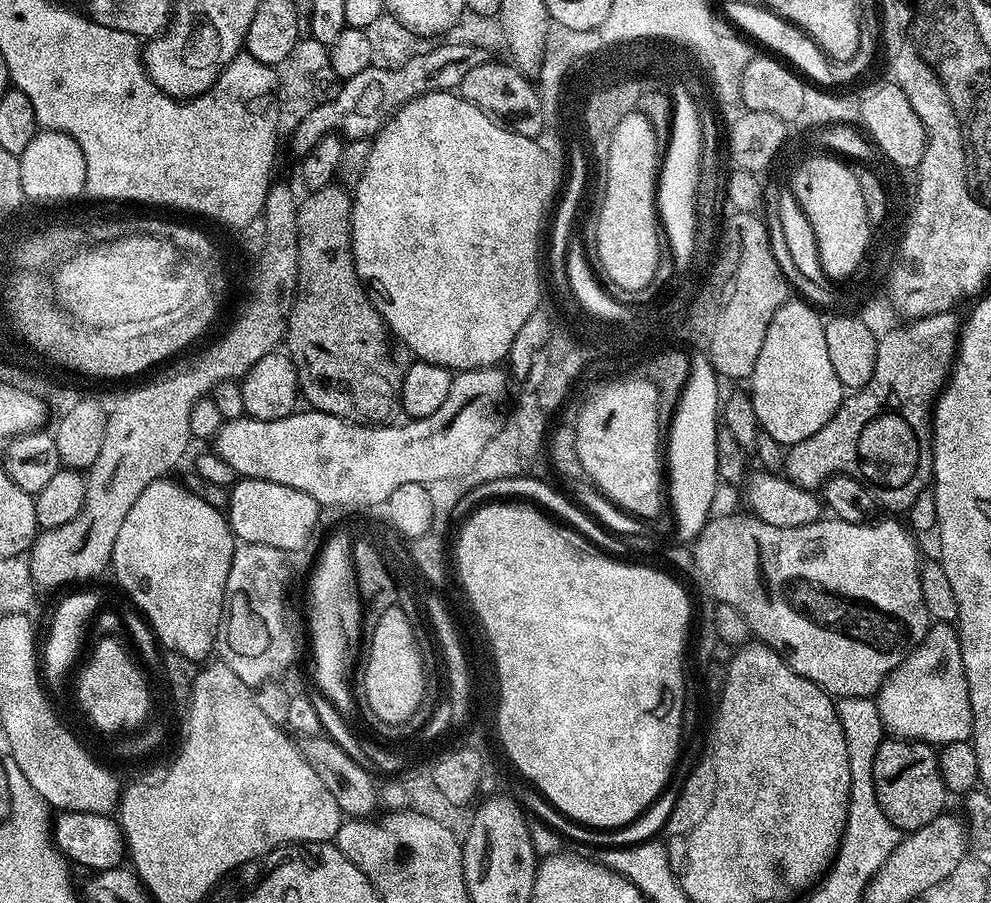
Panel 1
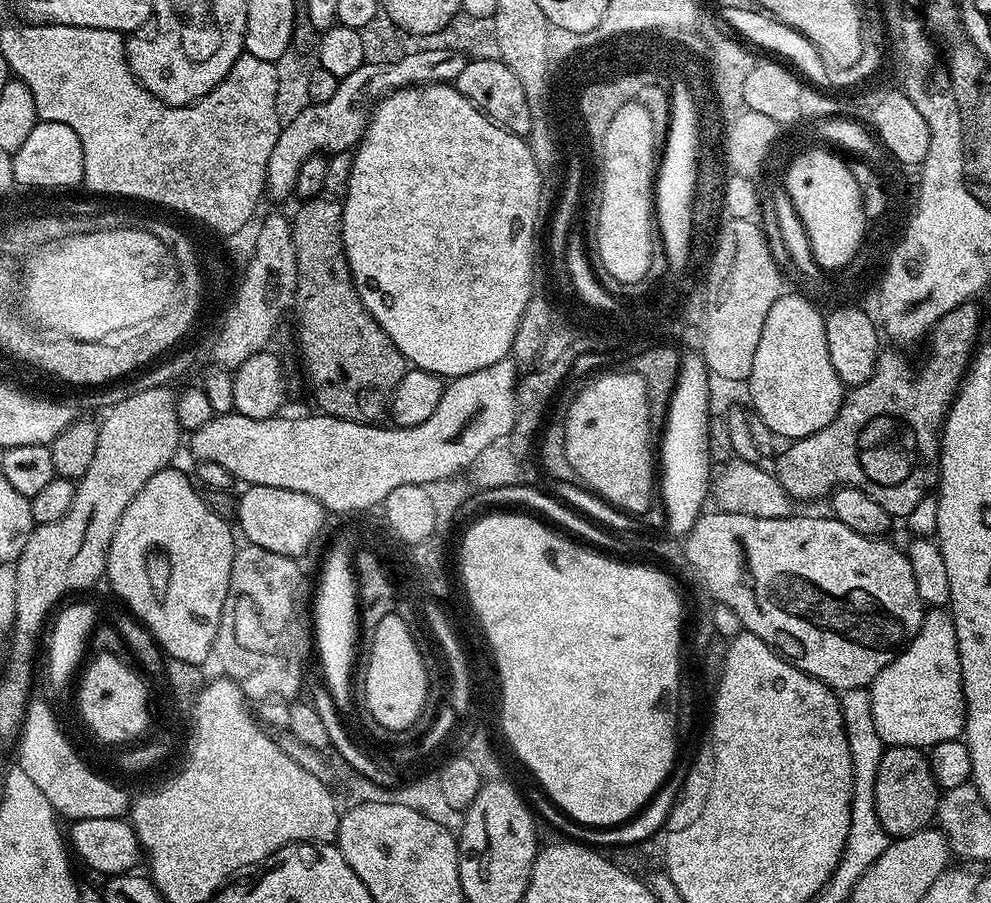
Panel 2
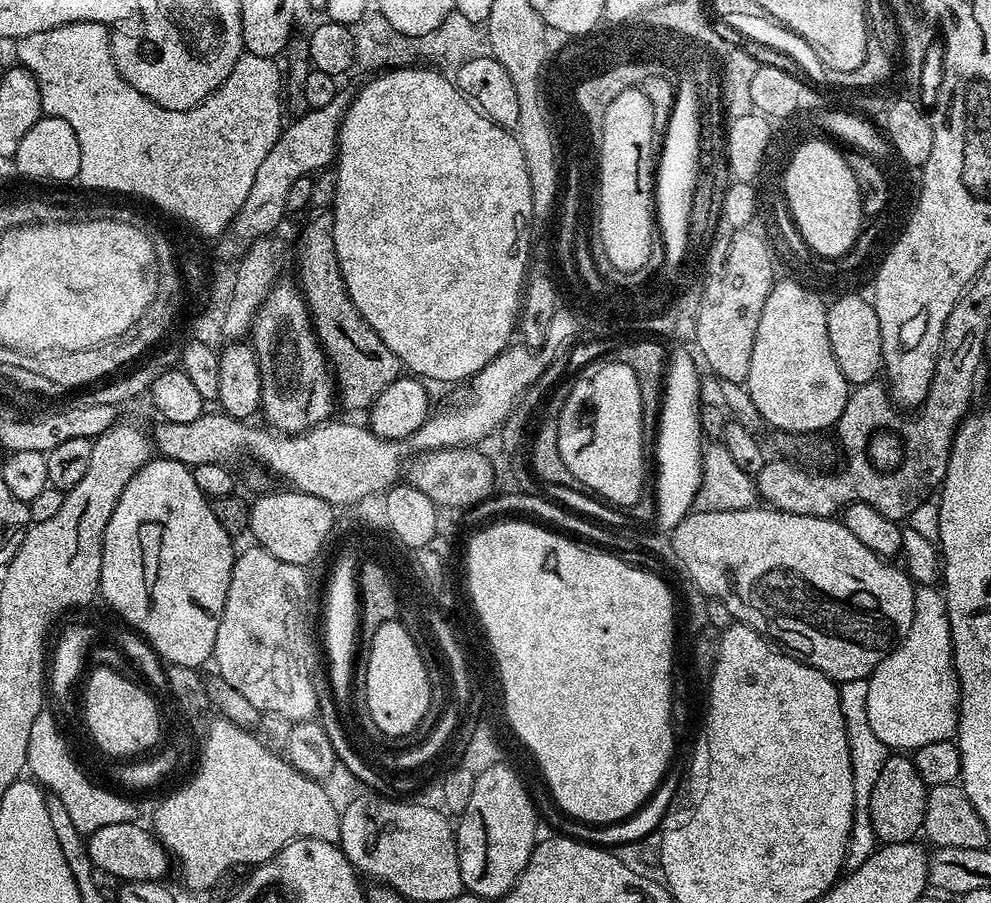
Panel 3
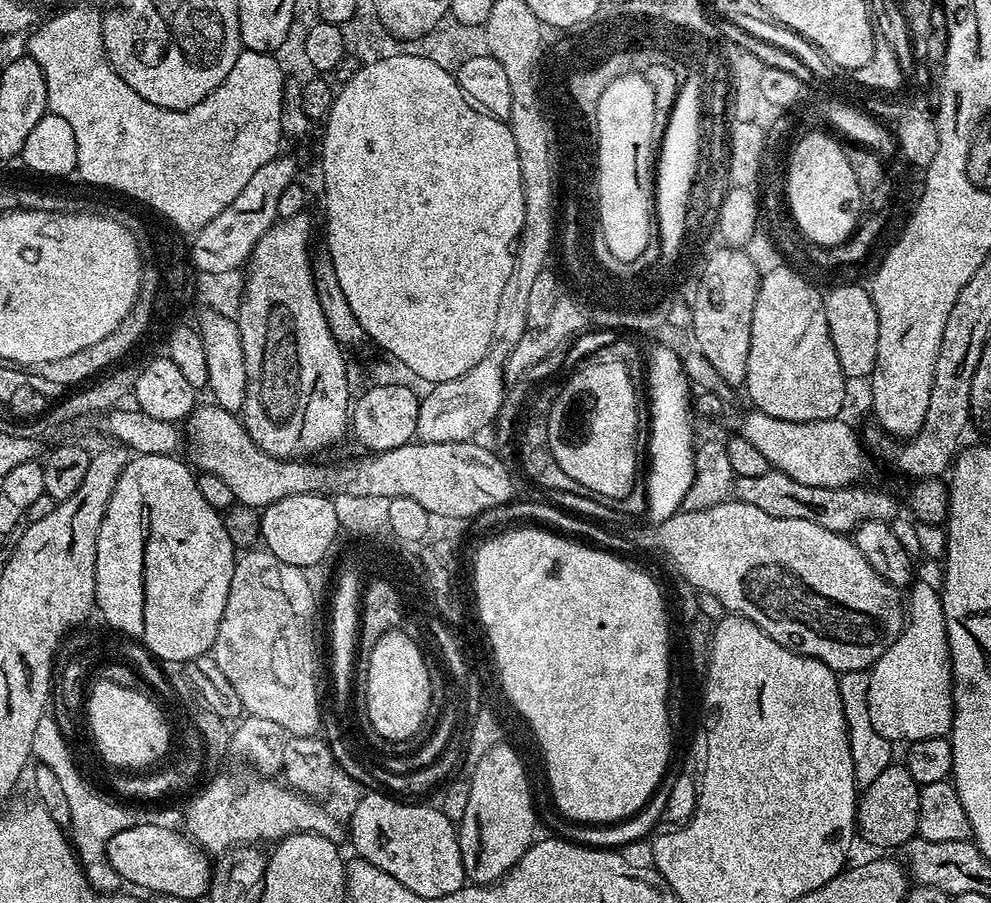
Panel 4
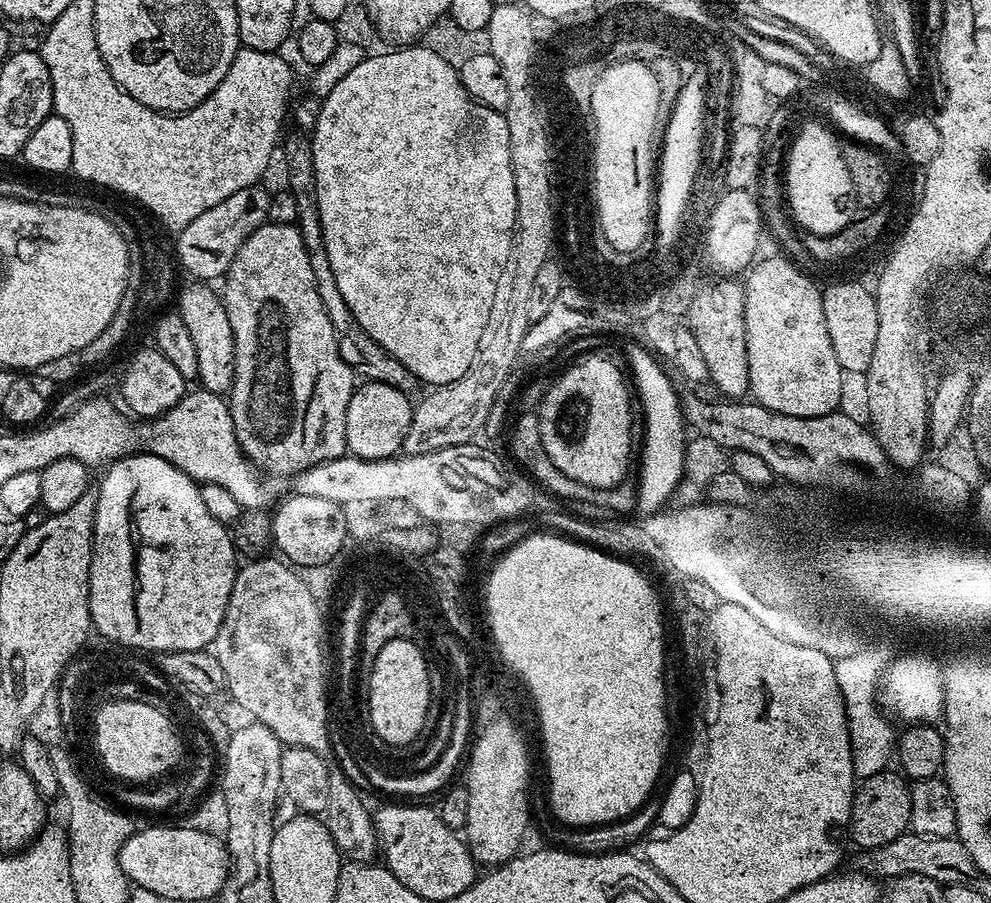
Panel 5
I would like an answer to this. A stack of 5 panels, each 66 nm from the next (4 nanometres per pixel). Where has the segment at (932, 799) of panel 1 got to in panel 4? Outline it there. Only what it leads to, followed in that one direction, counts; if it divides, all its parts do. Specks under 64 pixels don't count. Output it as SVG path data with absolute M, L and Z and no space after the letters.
M893 762L889 768L882 770L868 788L859 793L856 806L856 830L859 839L873 844L876 848L903 849L906 842L918 836L918 798L920 785L910 778L910 770L903 763Z

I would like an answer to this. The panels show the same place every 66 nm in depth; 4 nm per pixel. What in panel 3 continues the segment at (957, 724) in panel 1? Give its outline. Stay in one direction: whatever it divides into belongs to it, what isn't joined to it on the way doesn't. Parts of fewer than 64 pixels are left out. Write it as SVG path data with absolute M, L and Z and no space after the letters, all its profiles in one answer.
M917 587L914 619L906 638L877 664L867 681L869 725L890 750L912 752L927 743L955 737L960 720L960 683L953 662L949 610L941 589Z

